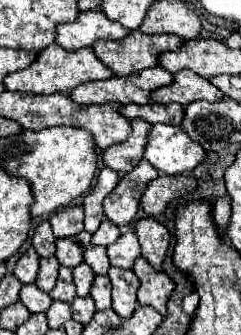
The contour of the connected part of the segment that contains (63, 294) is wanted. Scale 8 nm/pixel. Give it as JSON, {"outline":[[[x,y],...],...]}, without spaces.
{"outline":[[[60,267],[58,283],[50,291],[50,297],[58,299],[58,301],[66,301],[66,303],[72,303],[76,299],[76,289],[74,289],[74,283],[72,283],[72,269]]]}

